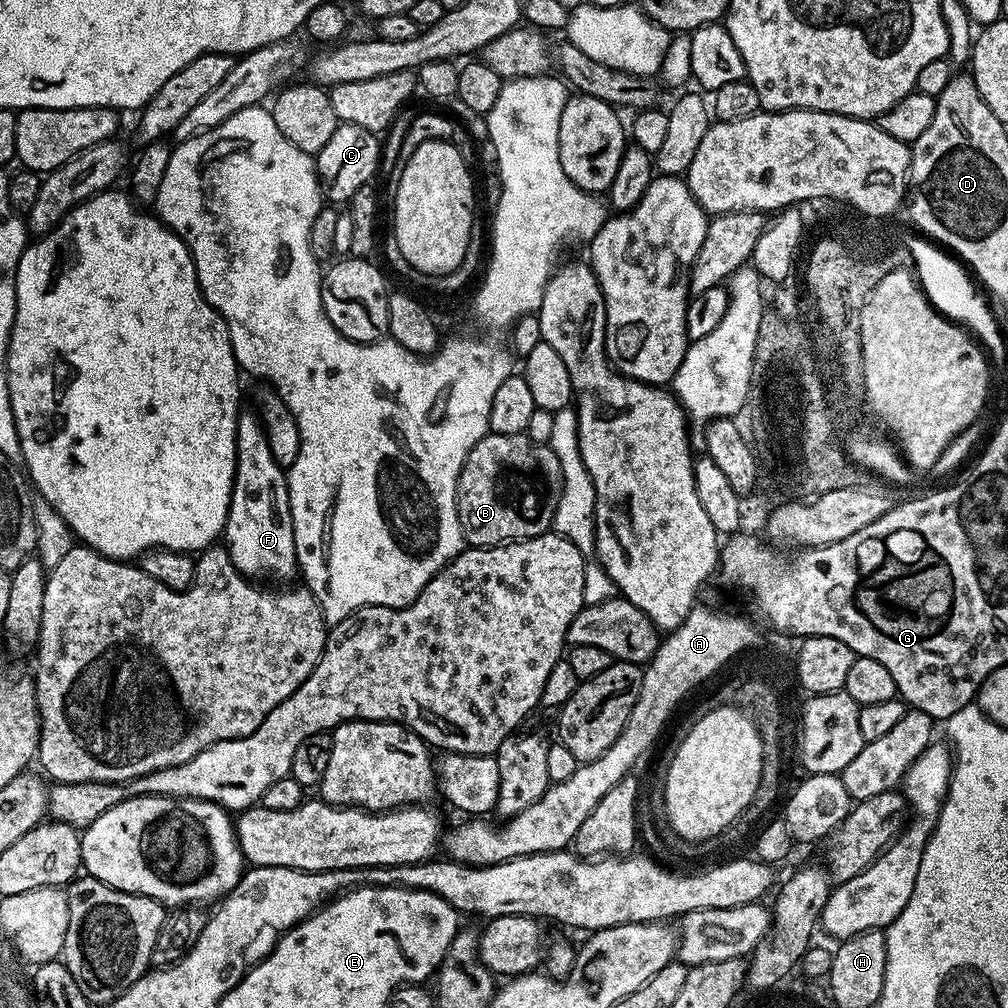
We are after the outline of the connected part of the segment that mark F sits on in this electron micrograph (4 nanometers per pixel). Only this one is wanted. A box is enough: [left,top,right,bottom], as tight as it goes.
[222,410,297,580]

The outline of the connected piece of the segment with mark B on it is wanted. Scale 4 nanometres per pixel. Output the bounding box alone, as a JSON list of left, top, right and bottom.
[456,432,563,548]

